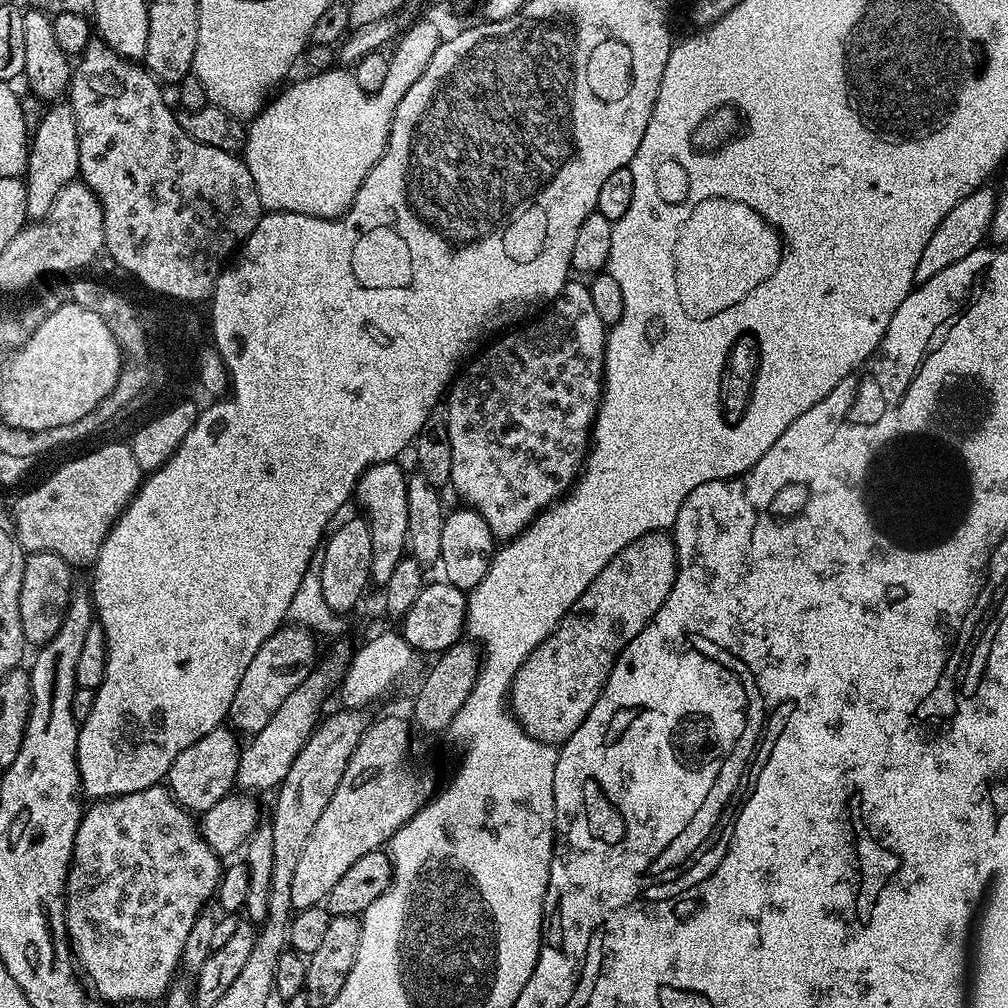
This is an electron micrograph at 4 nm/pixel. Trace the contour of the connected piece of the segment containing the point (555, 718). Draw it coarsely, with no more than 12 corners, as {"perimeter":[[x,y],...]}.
{"perimeter":[[651,532],[590,582],[512,679],[538,742],[586,722],[676,577]]}

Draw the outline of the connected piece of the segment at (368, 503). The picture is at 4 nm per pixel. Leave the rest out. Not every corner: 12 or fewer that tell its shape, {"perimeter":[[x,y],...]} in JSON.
{"perimeter":[[370,466],[355,503],[370,526],[371,583],[390,582],[408,548],[408,476]]}

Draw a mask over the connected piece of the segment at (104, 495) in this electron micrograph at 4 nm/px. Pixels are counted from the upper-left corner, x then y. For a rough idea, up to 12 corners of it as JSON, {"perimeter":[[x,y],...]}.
{"perimeter":[[104,444],[11,509],[25,553],[91,565],[142,473]]}

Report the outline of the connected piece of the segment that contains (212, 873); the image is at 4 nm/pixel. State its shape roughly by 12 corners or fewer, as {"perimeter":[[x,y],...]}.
{"perimeter":[[167,787],[83,809],[68,942],[156,1000],[222,860]]}

